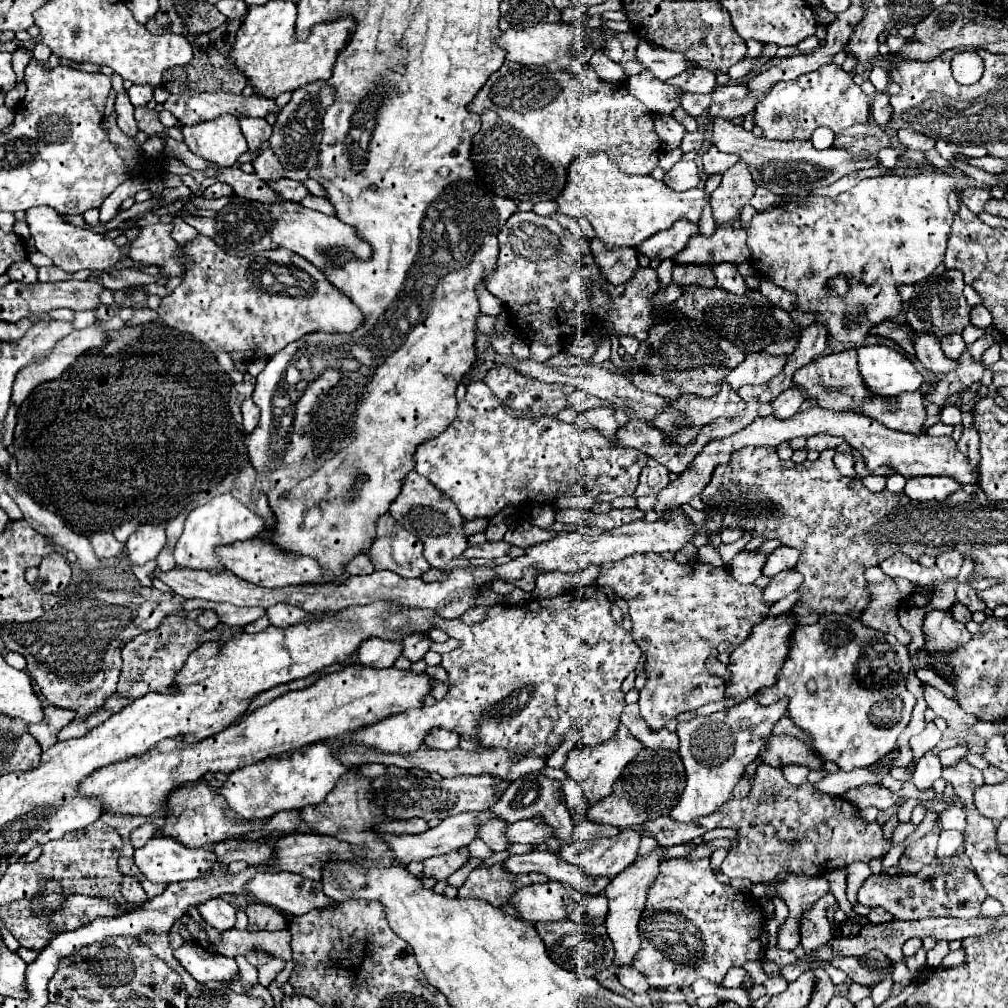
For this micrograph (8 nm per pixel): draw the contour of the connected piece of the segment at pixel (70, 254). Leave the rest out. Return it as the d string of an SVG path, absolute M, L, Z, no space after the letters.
M51 207L29 209L27 225L29 225L37 251L51 257L53 263L67 273L75 273L81 269L109 271L119 261L119 247L111 239L103 239L103 235L99 235L91 229L81 229L81 227L73 227L73 225L65 223L65 219L61 215L57 215Z

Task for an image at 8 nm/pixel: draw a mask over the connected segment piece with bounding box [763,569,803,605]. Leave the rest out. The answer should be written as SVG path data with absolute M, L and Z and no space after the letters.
M795 569L781 571L781 573L777 573L775 577L771 577L769 585L767 585L765 591L763 591L763 601L765 601L767 605L771 605L771 603L779 601L781 597L797 591L797 589L801 587L801 583L803 583L801 573L797 573Z

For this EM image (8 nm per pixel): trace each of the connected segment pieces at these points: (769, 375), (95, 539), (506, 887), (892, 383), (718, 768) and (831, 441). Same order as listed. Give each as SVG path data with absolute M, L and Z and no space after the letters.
M751 353L727 375L727 383L731 385L733 391L739 391L743 385L763 385L783 371L785 361L787 357L769 357L761 353Z
M95 531L89 535L89 541L95 547L95 553L103 559L111 559L123 553L125 545L113 537L113 531Z
M501 863L487 869L473 869L463 887L459 887L457 897L461 899L483 899L493 907L501 909L509 903L509 899L525 885L545 883L547 877L541 873L525 873L513 875L501 869Z
M875 343L857 349L859 371L873 393L899 395L917 391L923 385L923 375L915 365L893 347Z
M749 699L735 707L677 725L677 735L681 741L679 755L685 765L687 785L679 803L671 809L671 817L675 821L687 823L701 815L709 815L731 799L733 787L745 773L745 767L759 757L759 751L765 747L773 725L785 715L787 703L789 701L781 699L769 707L763 707L757 703L757 699Z
M813 435L807 439L807 449L809 451L825 451L825 449L835 449L839 443L843 443L845 439L839 437L831 437L831 435Z

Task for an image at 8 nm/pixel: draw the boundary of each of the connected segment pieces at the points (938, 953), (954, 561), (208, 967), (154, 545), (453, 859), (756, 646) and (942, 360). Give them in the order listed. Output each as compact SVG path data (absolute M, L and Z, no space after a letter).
M940 940L927 952L926 965L929 968L937 968L941 965L944 957L949 953L949 943L946 940Z
M947 551L947 553L941 553L937 555L937 567L943 571L945 577L953 579L959 575L959 569L963 565L963 557L957 553L957 551Z
M187 945L179 947L173 953L181 965L193 975L195 981L207 983L207 981L231 981L233 977L239 975L239 967L235 959L221 957L203 949L191 949Z
M141 525L125 545L131 563L143 565L149 559L157 559L159 551L165 547L165 529L161 525Z
M463 847L455 853L447 853L447 855L439 855L439 857L429 857L423 861L423 871L421 871L421 879L425 877L433 877L437 881L445 881L451 873L455 873L459 867L463 867L463 863L469 859L469 851Z
M781 615L781 617L773 617L773 619L765 619L759 625L753 627L753 633L749 633L747 641L741 643L729 657L727 669L731 673L729 679L725 679L725 697L723 699L735 699L735 701L745 701L749 697L753 697L755 693L759 693L763 687L769 687L775 683L777 671L781 669L785 657L787 657L787 643L789 643L789 635L795 629L793 621L789 619L789 615Z
M917 333L913 337L917 359L923 363L925 369L933 371L935 375L945 375L957 367L957 361L949 361L945 353L941 353L939 339L929 333Z

